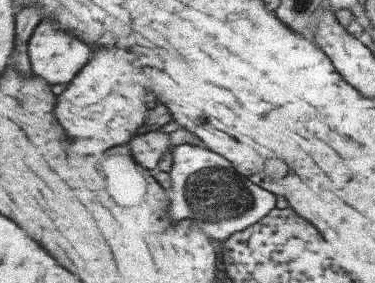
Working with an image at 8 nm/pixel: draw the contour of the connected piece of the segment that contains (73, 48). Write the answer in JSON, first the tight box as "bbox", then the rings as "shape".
{"bbox":[30,22,92,84],"shape":[[[44,22],[36,30],[30,46],[32,46],[30,56],[32,56],[32,64],[34,64],[36,74],[44,76],[52,84],[72,82],[78,76],[78,72],[90,62],[90,56],[92,56],[92,46],[88,46],[86,42],[78,40],[76,36],[72,36],[68,32],[58,32],[54,28],[54,22]]]}

